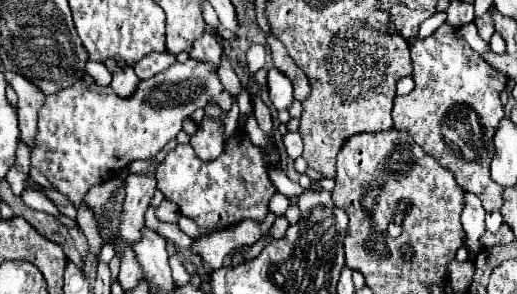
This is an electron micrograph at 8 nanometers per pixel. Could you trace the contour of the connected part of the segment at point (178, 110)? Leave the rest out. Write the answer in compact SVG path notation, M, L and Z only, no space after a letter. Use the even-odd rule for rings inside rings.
M193 59L173 63L165 71L141 81L137 93L129 99L117 97L111 87L99 87L97 83L85 85L83 81L45 97L37 121L37 147L31 149L31 167L37 167L53 189L63 193L77 209L77 223L87 237L93 259L101 251L101 235L93 213L81 205L85 189L119 175L121 169L137 159L149 159L153 153L159 153L177 137L183 119L209 103L217 103L227 113L231 109L231 95L221 85L213 63Z

